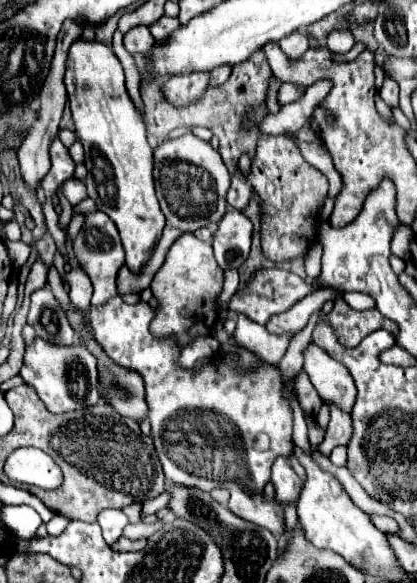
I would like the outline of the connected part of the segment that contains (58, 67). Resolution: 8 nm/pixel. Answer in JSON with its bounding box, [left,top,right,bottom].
[17,20,83,188]

